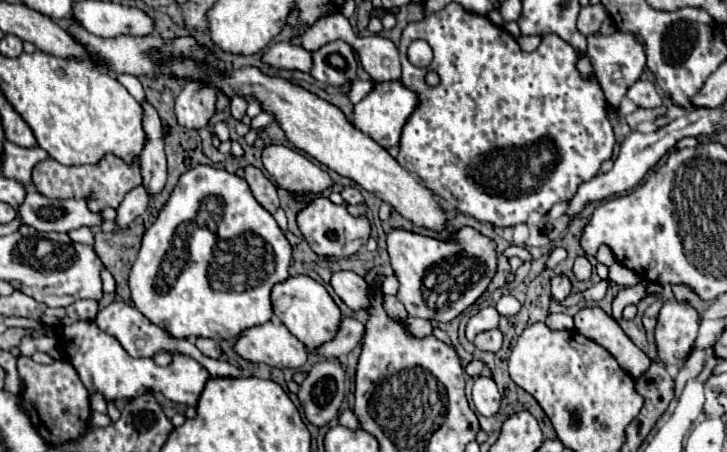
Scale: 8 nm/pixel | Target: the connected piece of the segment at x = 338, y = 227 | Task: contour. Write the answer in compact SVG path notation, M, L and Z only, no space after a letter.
M313 196L305 202L305 206L297 212L297 226L311 250L327 258L353 256L361 246L367 244L371 234L371 222L365 216L351 216L347 212L347 204L333 204L325 196Z

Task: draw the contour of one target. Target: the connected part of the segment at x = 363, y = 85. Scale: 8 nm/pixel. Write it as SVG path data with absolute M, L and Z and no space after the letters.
M355 80L351 83L348 97L353 104L360 102L372 89L374 81Z

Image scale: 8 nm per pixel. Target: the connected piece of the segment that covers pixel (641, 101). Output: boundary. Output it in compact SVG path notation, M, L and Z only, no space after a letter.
M637 80L629 88L627 98L631 98L633 104L639 106L639 108L657 108L657 106L661 106L661 98L655 90L655 84L651 84L647 80Z

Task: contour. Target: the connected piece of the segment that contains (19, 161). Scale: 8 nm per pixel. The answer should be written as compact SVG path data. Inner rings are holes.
M9 140L3 142L3 156L1 156L1 174L7 178L15 178L21 184L31 184L31 170L37 162L49 158L43 148L21 148Z

